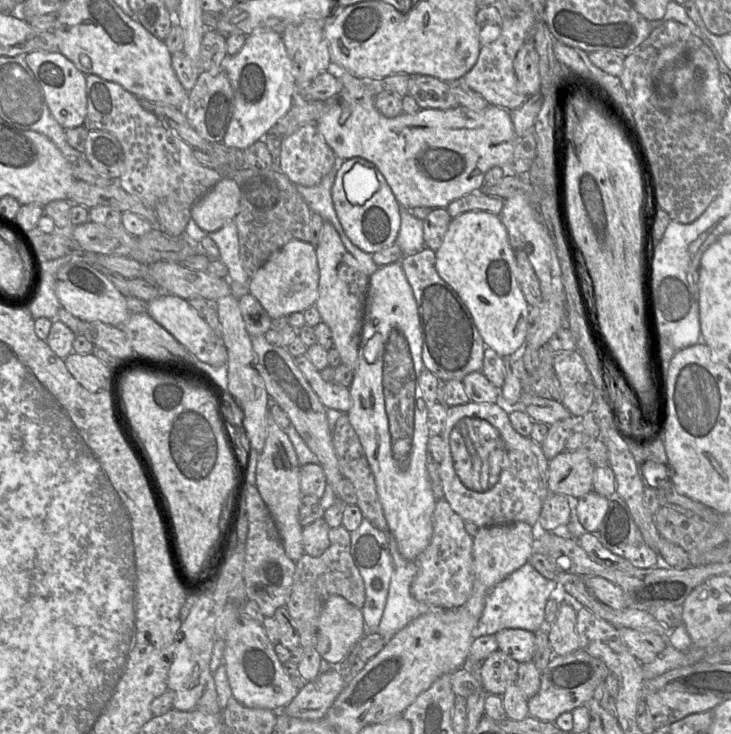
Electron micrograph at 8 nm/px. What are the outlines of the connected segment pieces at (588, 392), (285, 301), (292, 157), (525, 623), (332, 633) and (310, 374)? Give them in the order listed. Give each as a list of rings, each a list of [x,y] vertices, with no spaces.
[[[561,351],[554,355],[553,369],[559,380],[561,403],[574,417],[582,417],[595,399],[595,386],[578,351]]]
[[[291,240],[274,252],[248,281],[252,294],[271,319],[303,312],[318,298],[319,267],[315,246],[301,240]]]
[[[306,124],[281,140],[278,169],[295,185],[312,187],[339,160],[315,124]]]
[[[529,562],[499,582],[488,594],[483,612],[472,631],[473,638],[495,635],[503,629],[523,629],[536,632],[546,629],[544,610],[557,584],[543,577]]]
[[[339,595],[330,596],[324,603],[318,619],[316,649],[330,664],[338,664],[350,647],[364,635],[364,619],[361,609]]]
[[[306,355],[294,357],[294,362],[326,408],[336,409],[343,413],[349,411],[352,406],[349,388],[338,385],[334,381],[323,380],[320,372]]]

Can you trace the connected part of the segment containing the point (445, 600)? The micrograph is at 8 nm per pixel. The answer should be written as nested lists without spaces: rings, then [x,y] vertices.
[[[444,498],[436,501],[431,541],[414,560],[417,573],[411,583],[410,593],[416,600],[443,609],[459,607],[468,600],[474,581],[473,538],[466,532],[464,522]]]

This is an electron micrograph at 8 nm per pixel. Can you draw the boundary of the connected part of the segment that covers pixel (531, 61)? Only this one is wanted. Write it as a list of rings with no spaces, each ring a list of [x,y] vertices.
[[[525,42],[514,60],[518,91],[528,97],[540,92],[539,55],[533,42]]]

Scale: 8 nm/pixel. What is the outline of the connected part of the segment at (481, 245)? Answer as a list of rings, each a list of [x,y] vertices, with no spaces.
[[[467,211],[461,213],[459,216],[452,218],[451,223],[448,227],[448,230],[444,236],[443,242],[439,249],[436,251],[436,262],[435,268],[439,276],[448,283],[454,291],[459,295],[461,300],[464,302],[466,307],[468,308],[473,321],[476,325],[476,328],[483,339],[486,347],[493,349],[499,356],[505,357],[510,356],[517,350],[519,350],[522,345],[526,344],[526,335],[527,335],[527,323],[528,323],[528,315],[529,308],[527,301],[519,287],[519,284],[516,279],[516,261],[515,261],[515,250],[511,247],[508,239],[507,230],[502,223],[500,216],[495,215],[486,211]]]

